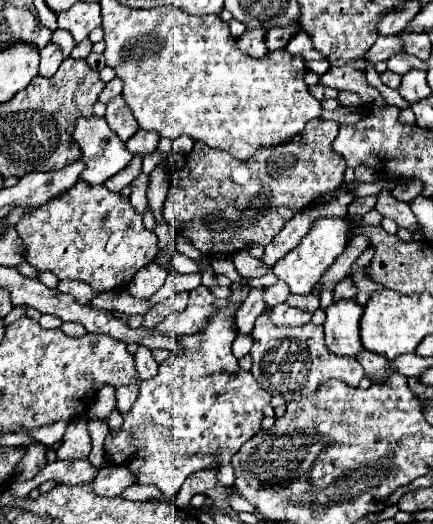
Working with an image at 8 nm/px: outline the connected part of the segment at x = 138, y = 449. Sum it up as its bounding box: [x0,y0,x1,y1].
[105,279,271,499]

